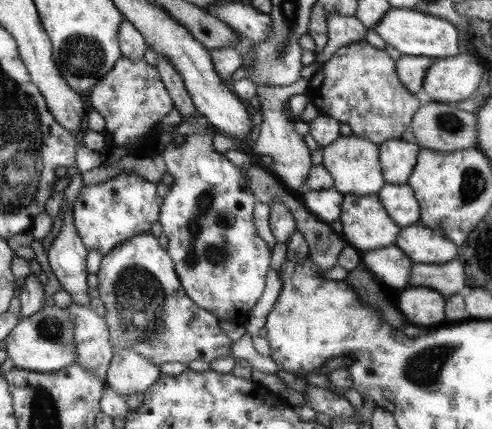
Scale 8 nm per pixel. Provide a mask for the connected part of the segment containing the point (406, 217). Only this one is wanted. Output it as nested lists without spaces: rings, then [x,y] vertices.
[[[385,183],[376,195],[380,198],[381,205],[388,212],[388,216],[401,228],[419,219],[419,207],[410,185]]]

